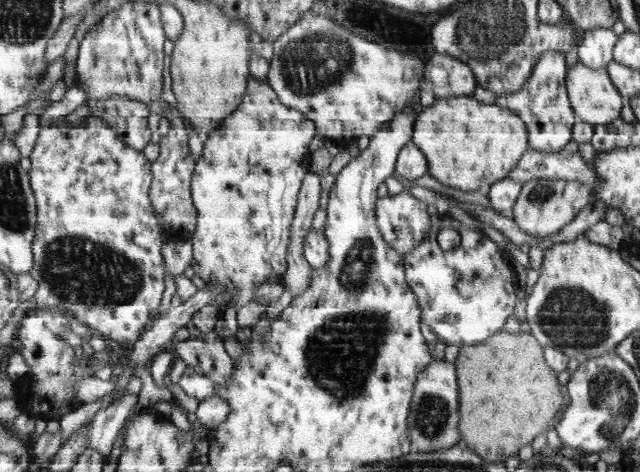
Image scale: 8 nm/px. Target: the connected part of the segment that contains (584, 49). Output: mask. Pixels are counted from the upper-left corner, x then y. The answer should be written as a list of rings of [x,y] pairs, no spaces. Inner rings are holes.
[[[612,28],[586,30],[578,45],[579,60],[593,69],[608,67],[613,62],[617,33]]]

